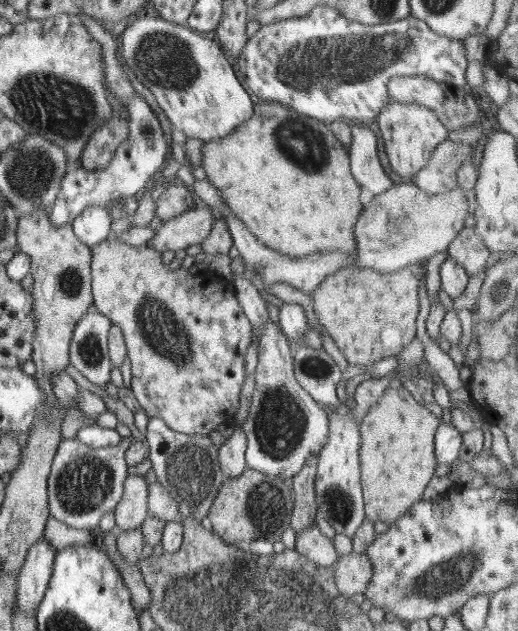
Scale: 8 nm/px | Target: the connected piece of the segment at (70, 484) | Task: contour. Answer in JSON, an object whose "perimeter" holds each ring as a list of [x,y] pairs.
{"perimeter":[[[76,438],[62,440],[54,455],[47,482],[50,516],[75,529],[98,531],[100,519],[108,512],[115,512],[124,492],[129,467],[125,452],[132,443],[133,439],[122,438],[120,445],[96,449]]]}

